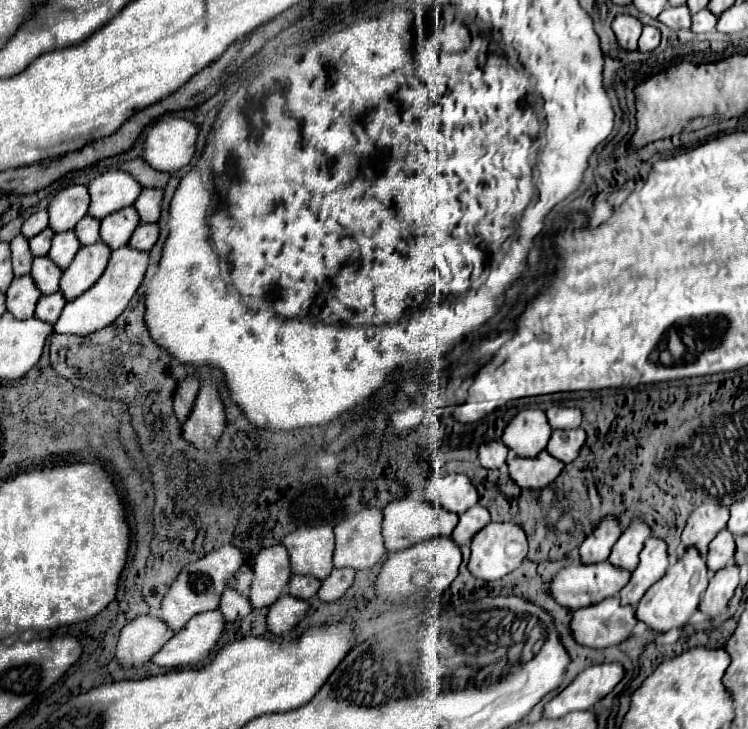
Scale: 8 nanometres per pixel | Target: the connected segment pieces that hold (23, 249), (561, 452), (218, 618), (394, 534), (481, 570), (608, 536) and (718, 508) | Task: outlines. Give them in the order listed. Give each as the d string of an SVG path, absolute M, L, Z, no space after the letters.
M18 235L10 241L10 249L12 249L12 265L14 265L14 275L16 277L22 277L22 275L28 275L30 273L30 267L32 267L32 253L30 253L30 247L28 247L28 239Z
M582 427L578 429L570 429L570 431L552 431L552 437L546 445L546 451L560 459L562 463L570 463L578 457L580 447L586 441L586 433Z
M206 611L196 615L152 657L152 661L162 667L194 665L216 647L222 631L224 619L220 611Z
M396 499L386 505L384 509L384 523L382 523L382 535L384 545L388 553L408 549L410 545L416 545L418 541L426 541L430 537L448 537L454 531L454 525L458 523L458 515L444 511L436 505L430 505L428 501L414 501L414 499Z
M490 523L486 529L478 531L476 537L472 539L472 555L468 561L468 569L476 579L484 581L496 581L502 579L504 575L512 573L514 569L520 567L528 553L528 541L524 535L524 529L516 523Z
M604 517L596 529L592 531L592 535L588 535L584 539L584 543L580 545L580 561L586 565L598 563L598 561L606 561L614 543L618 541L622 533L622 527L618 523L616 517Z
M700 505L690 517L682 531L684 549L698 549L702 557L708 553L710 541L726 527L728 507L722 505Z

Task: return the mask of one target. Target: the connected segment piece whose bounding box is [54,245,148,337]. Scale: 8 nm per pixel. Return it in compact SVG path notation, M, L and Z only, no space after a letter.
M128 245L112 251L110 263L108 263L106 271L102 273L102 277L96 281L94 287L90 287L86 293L82 293L80 297L76 297L74 301L70 301L64 307L58 323L54 325L54 331L84 337L84 335L90 335L94 331L108 327L128 307L132 295L138 291L138 287L144 279L146 267L148 267L148 253L136 251Z

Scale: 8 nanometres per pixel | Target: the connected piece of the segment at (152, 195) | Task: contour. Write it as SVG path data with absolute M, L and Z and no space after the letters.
M142 189L138 201L134 201L134 209L140 215L140 223L156 223L160 217L162 189Z

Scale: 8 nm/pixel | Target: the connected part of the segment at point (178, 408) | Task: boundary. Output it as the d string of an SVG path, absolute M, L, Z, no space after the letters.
M188 377L186 381L182 381L176 389L176 395L174 395L174 413L178 417L180 423L184 423L192 411L192 405L194 405L194 399L198 395L198 389L200 389L200 383L196 377Z

